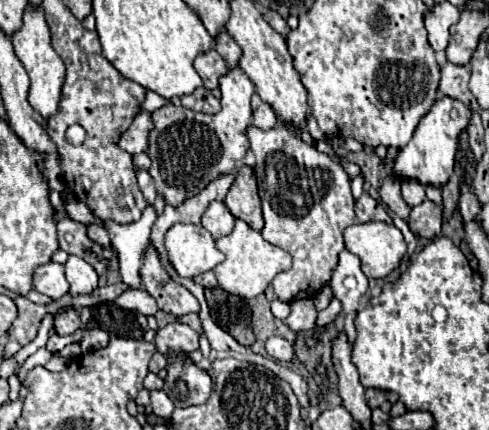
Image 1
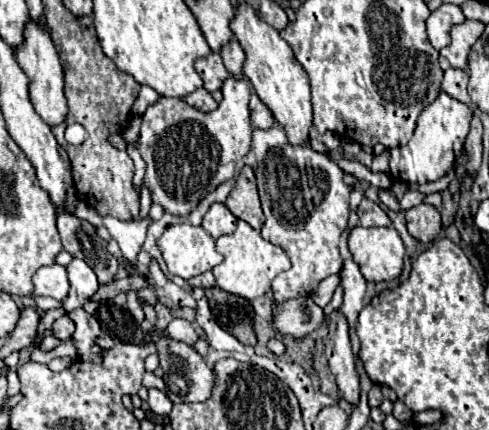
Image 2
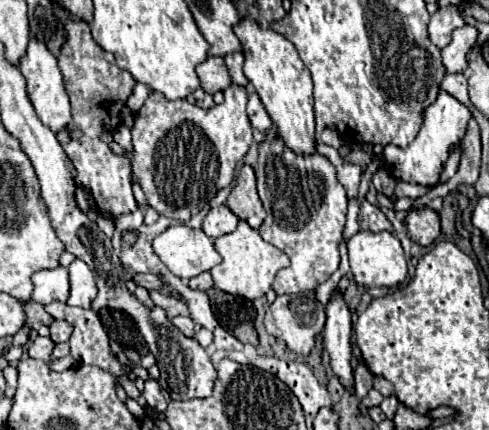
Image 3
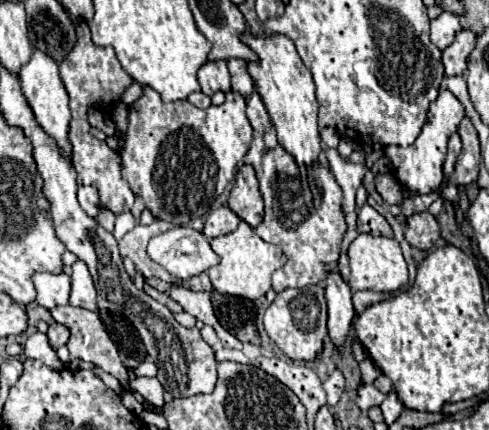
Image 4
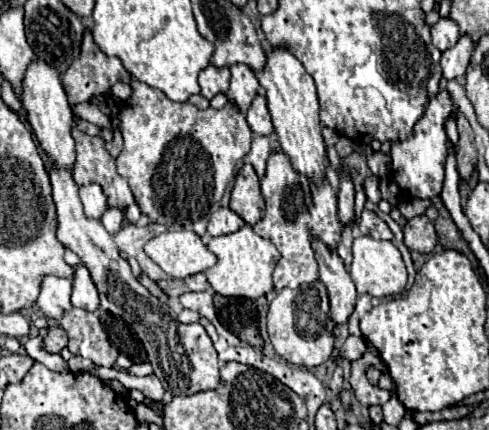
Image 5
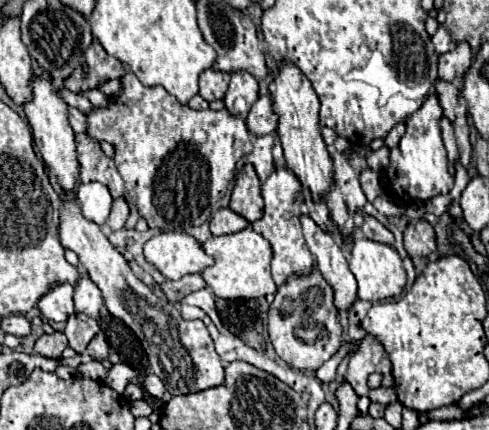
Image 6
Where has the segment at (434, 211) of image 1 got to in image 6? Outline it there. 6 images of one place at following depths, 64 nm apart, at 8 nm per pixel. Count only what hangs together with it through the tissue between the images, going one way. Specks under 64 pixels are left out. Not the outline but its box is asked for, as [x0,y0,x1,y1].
[404,220,436,258]

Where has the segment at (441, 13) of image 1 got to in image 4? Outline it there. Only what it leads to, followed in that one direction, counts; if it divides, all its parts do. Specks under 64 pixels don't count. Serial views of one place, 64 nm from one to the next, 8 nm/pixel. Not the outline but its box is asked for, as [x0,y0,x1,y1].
[430,12,460,50]

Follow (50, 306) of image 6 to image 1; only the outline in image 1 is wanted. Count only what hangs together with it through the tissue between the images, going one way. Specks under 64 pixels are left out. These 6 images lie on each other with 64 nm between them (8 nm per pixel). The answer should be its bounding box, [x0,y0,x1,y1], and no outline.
[34,262,68,300]

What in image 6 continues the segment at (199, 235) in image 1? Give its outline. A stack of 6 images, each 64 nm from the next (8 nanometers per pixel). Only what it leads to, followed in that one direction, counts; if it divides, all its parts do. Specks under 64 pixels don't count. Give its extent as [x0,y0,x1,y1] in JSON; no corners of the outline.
[144,232,212,280]

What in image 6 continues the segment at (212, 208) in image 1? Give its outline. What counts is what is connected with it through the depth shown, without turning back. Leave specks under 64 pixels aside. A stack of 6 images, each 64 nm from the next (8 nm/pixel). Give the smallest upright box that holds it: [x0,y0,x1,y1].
[210,208,248,236]

